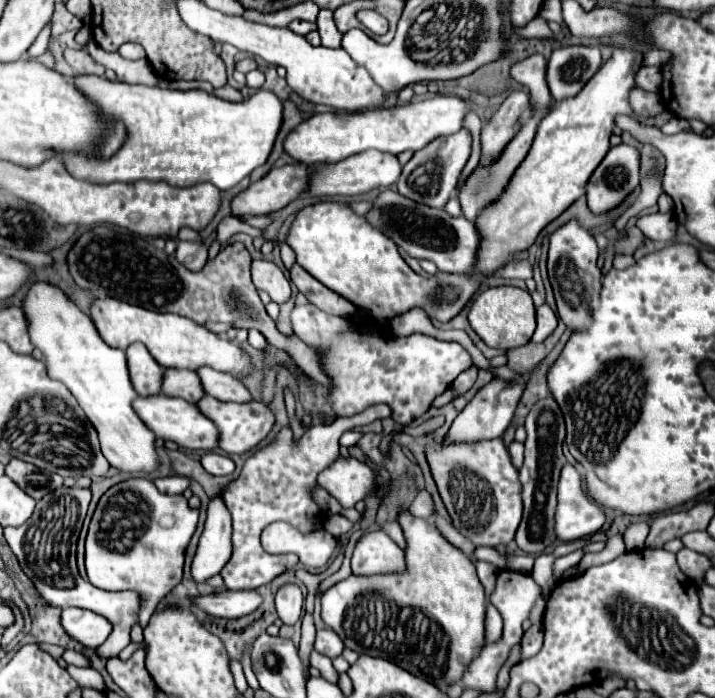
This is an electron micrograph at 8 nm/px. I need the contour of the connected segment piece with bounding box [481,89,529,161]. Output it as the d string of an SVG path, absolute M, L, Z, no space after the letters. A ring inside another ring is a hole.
M525 89L511 91L499 111L481 129L481 161L485 161L485 157L493 157L493 153L497 153L497 149L509 141L525 107L529 107L529 93Z

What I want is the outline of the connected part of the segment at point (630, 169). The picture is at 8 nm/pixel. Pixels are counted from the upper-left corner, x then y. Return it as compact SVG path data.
M625 143L609 149L609 153L599 163L599 167L593 171L593 175L587 183L587 205L595 215L603 215L603 213L609 213L611 209L619 207L625 201L625 197L629 193L633 193L635 187L639 187L639 179L641 179L639 157L641 157L639 149L625 145Z

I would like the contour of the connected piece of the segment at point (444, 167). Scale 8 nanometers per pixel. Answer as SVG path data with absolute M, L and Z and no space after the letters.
M467 129L461 133L453 133L449 137L443 137L441 141L433 141L433 145L427 145L421 151L415 151L413 159L403 167L403 173L399 177L399 193L415 203L443 209L449 197L455 193L457 183L461 179L461 171L469 159L471 153L471 135Z

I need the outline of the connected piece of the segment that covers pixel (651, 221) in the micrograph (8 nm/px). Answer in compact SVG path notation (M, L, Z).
M653 213L653 215L643 215L637 221L637 227L643 231L645 237L653 241L675 241L677 235L677 223L673 213Z

